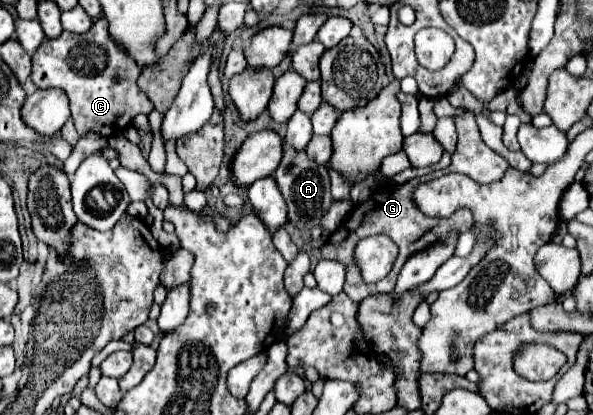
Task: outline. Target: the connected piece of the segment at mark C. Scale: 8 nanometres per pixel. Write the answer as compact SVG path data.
M99 17L87 33L63 31L55 39L45 39L33 53L31 79L39 89L57 87L67 93L79 135L95 129L103 137L111 137L125 131L135 115L153 111L151 101L137 87L139 73L137 63L109 39L105 17Z

